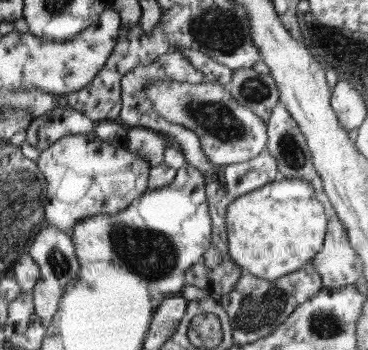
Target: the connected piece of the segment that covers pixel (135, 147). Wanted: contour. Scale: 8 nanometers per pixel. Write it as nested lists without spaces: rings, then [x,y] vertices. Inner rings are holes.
[[[145,126],[128,129],[128,151],[142,156],[150,166],[158,166],[164,161],[164,151],[170,143],[167,137]]]

